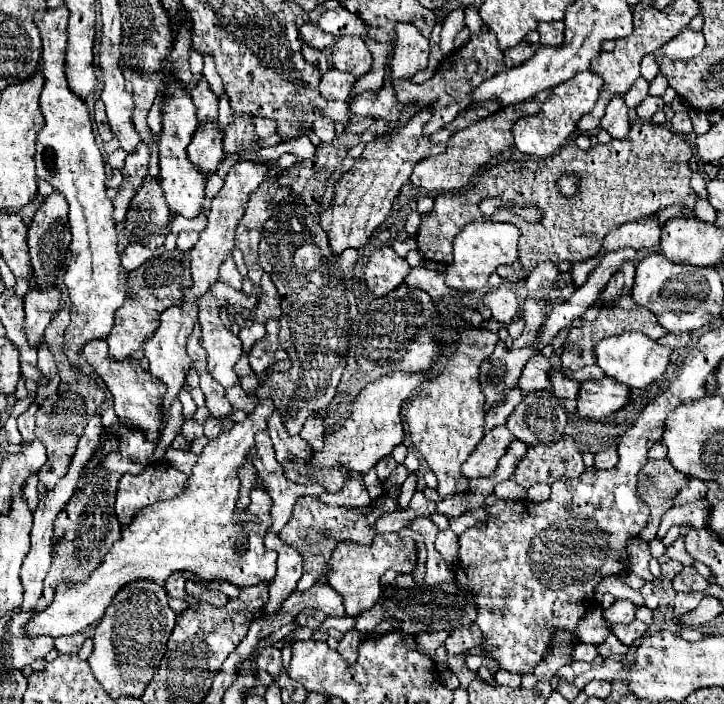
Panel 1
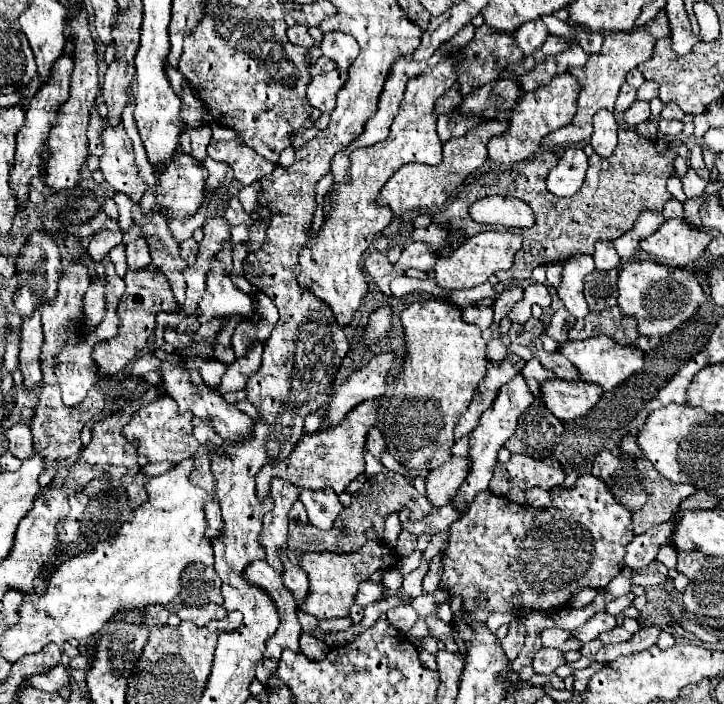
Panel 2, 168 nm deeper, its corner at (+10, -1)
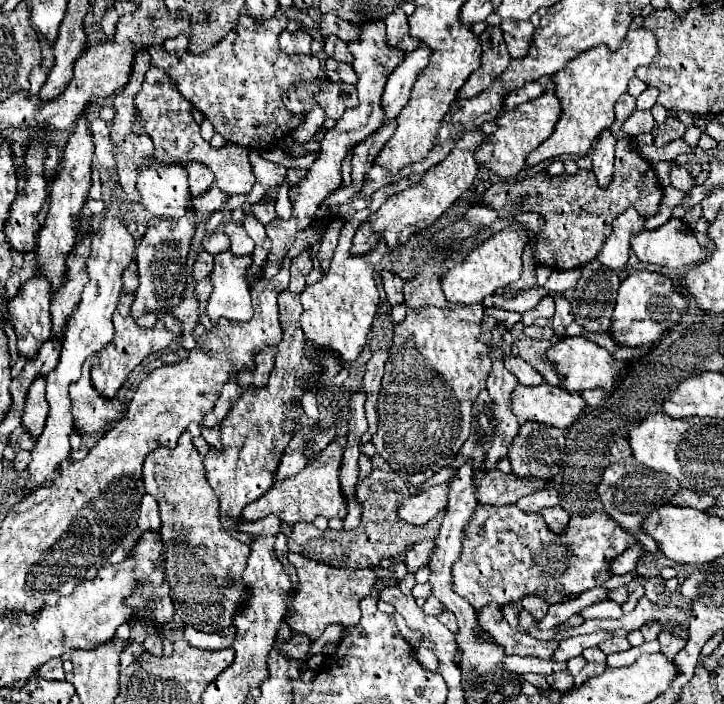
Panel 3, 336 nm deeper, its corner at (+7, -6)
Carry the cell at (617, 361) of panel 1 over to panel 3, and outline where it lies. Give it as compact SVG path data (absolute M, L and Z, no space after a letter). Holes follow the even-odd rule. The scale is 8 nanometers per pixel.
M561 338L555 346L547 350L549 362L555 366L557 376L561 378L561 388L567 392L583 392L583 390L593 390L593 388L603 388L603 390L613 390L617 372L623 368L621 362L617 362L607 350L601 350L595 342L589 342L587 338Z

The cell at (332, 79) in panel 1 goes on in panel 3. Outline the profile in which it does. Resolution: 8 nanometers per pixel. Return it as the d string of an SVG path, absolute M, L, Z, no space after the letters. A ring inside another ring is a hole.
M327 82L323 86L323 90L315 96L315 100L323 108L325 116L333 118L333 120L339 120L345 110L355 108L359 104L359 100L357 100L357 88L349 86L345 82L341 82L341 84Z

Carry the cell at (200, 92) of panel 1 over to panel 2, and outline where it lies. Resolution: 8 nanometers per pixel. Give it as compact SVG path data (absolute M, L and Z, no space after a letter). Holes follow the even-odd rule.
M200 123L198 127L188 127L182 131L180 147L184 153L196 157L198 161L204 161L206 159L206 147L208 147L210 139L212 139L210 125Z

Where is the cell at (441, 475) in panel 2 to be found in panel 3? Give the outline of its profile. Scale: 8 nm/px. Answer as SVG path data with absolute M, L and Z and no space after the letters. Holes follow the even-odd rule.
M449 484L433 486L425 492L415 492L409 498L405 498L397 510L399 520L405 520L415 526L429 522L437 512L441 512L447 506L447 486Z

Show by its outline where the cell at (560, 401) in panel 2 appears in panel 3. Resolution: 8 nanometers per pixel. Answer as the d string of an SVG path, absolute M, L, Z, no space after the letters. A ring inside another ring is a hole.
M517 386L511 394L513 414L525 422L539 422L555 428L569 428L585 408L579 392L571 394L559 386Z

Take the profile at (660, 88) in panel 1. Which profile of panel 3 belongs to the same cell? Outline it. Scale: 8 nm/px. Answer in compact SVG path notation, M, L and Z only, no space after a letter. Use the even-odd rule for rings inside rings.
M647 88L641 96L637 96L637 108L639 110L651 110L653 104L657 102L657 96L659 96L659 90Z

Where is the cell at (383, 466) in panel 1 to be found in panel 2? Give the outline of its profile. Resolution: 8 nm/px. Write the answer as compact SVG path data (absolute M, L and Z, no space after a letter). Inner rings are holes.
M374 427L374 429L370 429L370 433L368 433L366 449L368 449L376 459L380 459L380 455L382 455L382 453L384 453L384 449L386 449L386 441L384 441L382 433L380 433L376 427Z

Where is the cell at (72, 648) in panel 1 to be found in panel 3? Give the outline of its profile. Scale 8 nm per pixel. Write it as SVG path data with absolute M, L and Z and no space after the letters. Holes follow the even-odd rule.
M61 658L49 660L49 662L37 672L37 676L47 678L47 680L63 680L63 678L65 678L65 672L63 672L63 660L61 660Z

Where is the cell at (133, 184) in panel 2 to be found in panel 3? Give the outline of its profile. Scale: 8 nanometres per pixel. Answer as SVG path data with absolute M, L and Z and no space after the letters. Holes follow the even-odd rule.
M154 156L144 158L144 161L137 180L141 206L157 218L179 220L189 208L189 184L185 166L161 166Z

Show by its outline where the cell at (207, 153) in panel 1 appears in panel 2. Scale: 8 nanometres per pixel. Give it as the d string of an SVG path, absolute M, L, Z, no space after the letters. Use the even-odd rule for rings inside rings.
M186 153L172 155L164 173L160 175L160 181L156 185L156 193L142 197L144 199L144 203L142 203L144 213L150 215L150 211L158 205L158 207L162 207L162 215L166 215L170 219L186 219L186 217L194 215L204 199L206 177L208 177L208 171L200 161L192 161L192 157L188 157Z

